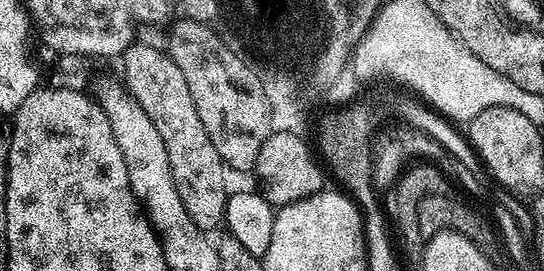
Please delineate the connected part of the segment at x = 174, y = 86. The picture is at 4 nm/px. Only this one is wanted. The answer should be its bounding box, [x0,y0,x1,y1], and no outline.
[121,43,229,231]

